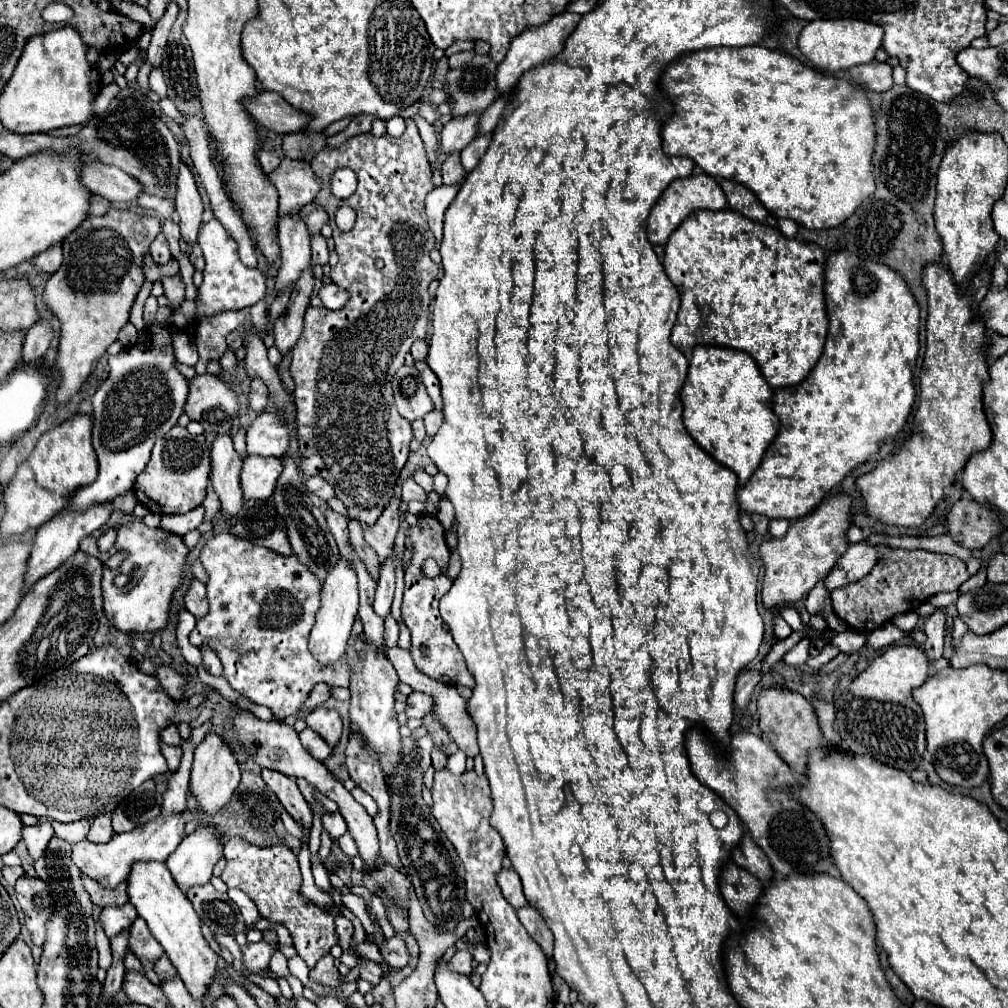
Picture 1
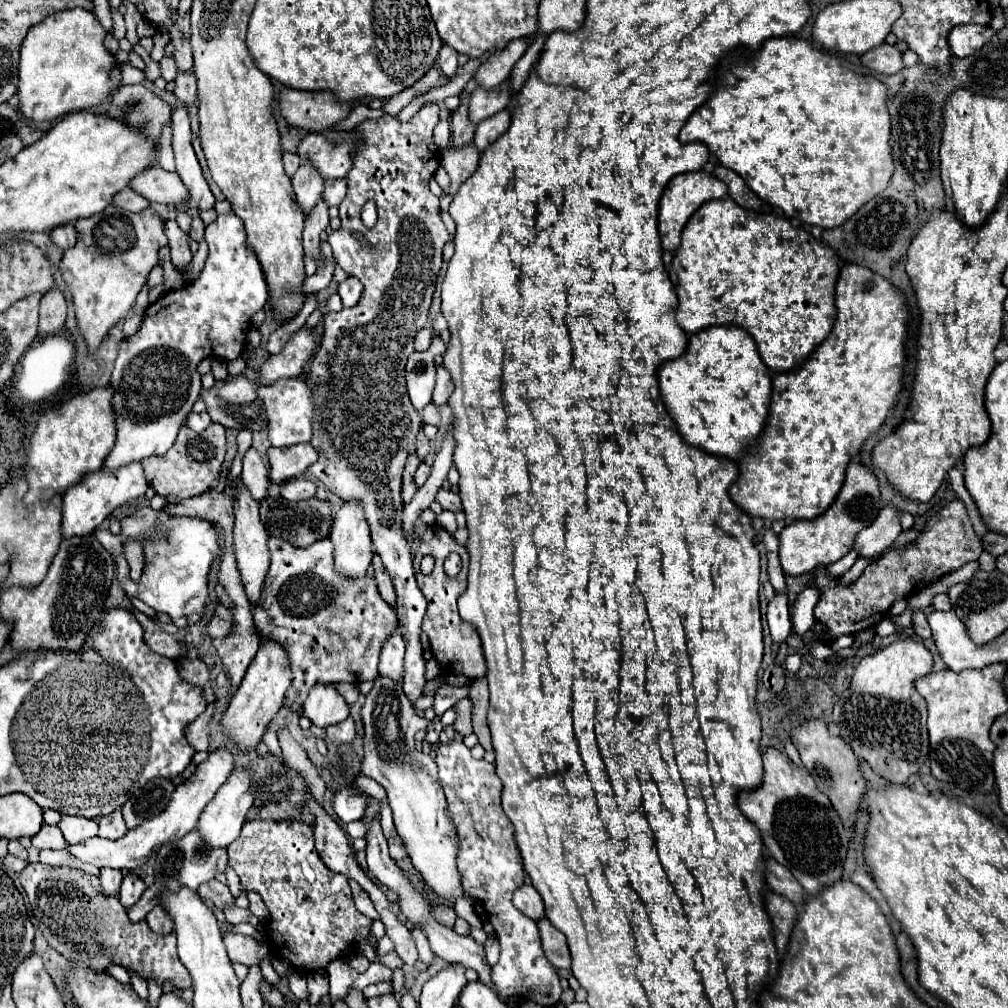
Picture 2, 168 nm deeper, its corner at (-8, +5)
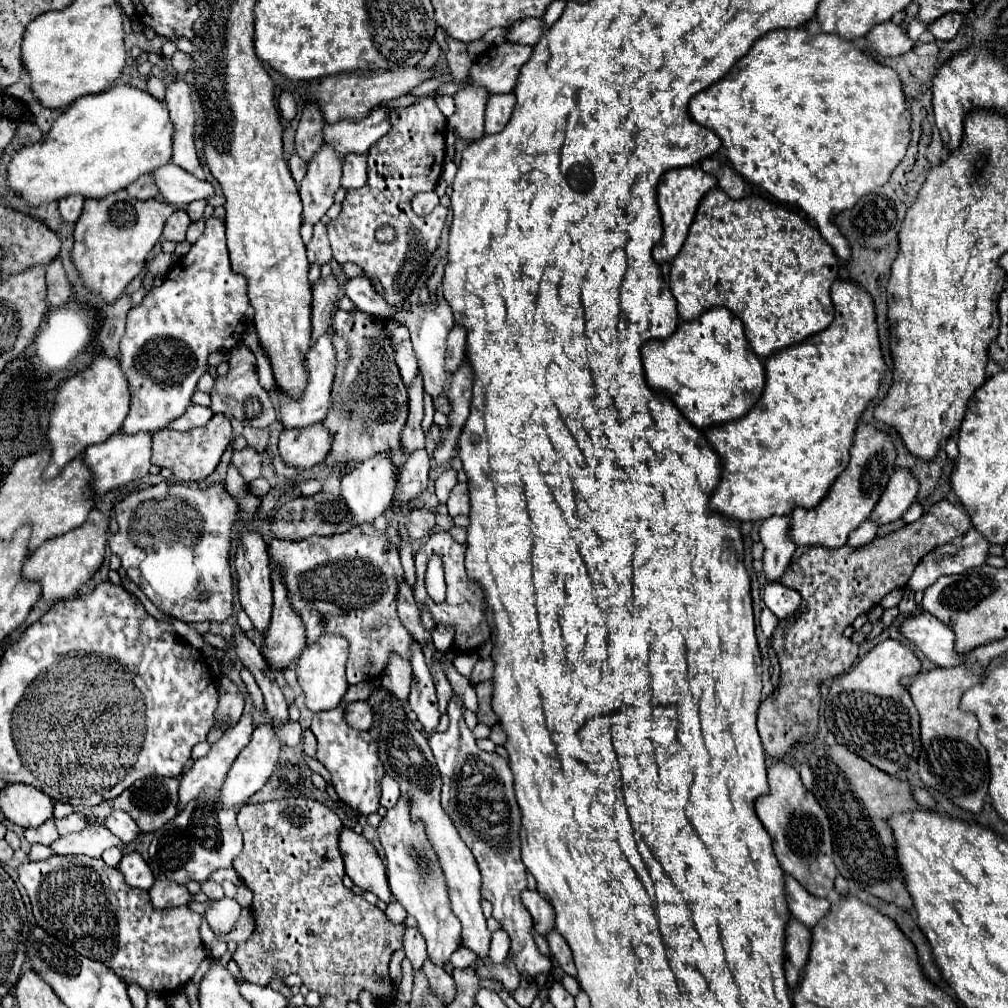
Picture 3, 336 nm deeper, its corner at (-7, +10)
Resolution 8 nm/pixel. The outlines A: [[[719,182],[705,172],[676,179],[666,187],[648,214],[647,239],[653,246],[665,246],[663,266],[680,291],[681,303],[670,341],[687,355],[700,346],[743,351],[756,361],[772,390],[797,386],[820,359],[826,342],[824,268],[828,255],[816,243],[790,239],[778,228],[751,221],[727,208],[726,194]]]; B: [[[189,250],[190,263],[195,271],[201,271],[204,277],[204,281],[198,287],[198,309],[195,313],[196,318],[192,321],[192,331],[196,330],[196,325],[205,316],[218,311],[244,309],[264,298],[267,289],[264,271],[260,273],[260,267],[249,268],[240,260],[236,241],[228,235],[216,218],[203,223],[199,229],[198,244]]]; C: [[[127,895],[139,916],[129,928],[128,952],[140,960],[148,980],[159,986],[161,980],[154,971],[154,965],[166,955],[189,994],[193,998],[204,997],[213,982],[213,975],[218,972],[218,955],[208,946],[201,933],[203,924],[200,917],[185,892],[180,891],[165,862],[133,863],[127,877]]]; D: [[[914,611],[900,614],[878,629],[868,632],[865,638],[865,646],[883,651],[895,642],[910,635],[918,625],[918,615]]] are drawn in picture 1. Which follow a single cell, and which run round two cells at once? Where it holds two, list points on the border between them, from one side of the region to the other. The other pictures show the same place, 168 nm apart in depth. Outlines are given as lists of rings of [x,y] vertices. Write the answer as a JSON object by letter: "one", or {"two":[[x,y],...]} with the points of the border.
{"A":{"two":[[726,208],[720,210],[702,208],[693,211],[669,235],[664,243],[665,245]]},"B":{"two":[[198,243],[204,259],[204,266],[201,271]]},"C":{"two":[[139,917],[147,925],[152,936],[165,954]]},"D":{"two":[[890,622],[901,630],[910,633]]}}

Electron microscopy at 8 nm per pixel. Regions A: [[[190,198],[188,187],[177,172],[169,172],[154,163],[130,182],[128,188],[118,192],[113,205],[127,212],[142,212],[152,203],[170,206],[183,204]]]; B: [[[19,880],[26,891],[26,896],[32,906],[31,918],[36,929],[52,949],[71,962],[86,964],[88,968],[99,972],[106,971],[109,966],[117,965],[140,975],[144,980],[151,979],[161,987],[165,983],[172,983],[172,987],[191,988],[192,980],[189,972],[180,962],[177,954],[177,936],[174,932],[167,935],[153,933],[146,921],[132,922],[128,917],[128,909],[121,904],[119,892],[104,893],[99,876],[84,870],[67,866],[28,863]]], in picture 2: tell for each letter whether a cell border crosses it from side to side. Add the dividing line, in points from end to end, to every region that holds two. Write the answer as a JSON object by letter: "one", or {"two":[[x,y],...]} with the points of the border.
{"A":{"two":[[129,187],[143,195],[151,203]]},"B":"one"}

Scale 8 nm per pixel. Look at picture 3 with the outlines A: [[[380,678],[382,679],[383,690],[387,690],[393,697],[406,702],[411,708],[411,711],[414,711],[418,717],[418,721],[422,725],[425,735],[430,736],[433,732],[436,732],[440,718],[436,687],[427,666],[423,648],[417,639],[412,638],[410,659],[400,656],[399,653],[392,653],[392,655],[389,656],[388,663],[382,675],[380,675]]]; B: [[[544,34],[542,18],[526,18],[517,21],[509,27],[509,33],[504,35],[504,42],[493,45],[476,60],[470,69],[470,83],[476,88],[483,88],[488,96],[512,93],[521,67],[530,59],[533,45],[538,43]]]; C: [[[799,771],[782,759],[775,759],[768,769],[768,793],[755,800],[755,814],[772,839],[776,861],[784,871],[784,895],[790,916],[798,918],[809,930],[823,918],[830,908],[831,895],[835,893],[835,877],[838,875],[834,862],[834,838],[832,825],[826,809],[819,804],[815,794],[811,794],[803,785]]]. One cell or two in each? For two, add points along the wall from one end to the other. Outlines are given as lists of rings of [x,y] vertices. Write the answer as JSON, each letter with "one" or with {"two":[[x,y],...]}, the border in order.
{"A":{"two":[[410,659],[411,677],[406,701]]},"B":{"two":[[504,42],[529,43],[532,45]]},"C":{"two":[[784,873],[790,874],[812,894],[828,898]]}}

